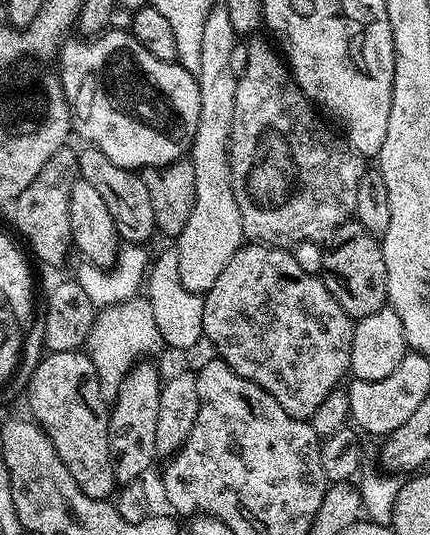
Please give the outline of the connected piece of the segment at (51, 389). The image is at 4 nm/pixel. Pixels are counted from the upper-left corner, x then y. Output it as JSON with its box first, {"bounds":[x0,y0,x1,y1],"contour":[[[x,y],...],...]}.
{"bounds":[24,350,116,499],"contour":[[[82,350],[47,353],[40,360],[36,372],[32,372],[32,380],[24,398],[25,401],[30,401],[29,417],[37,422],[42,431],[52,440],[60,460],[64,460],[64,468],[72,472],[72,480],[80,484],[80,488],[88,497],[109,499],[116,490],[112,472],[112,456],[108,448],[110,411],[108,399],[102,394],[100,388],[100,376],[96,376],[96,364],[92,364],[90,356]]]}

